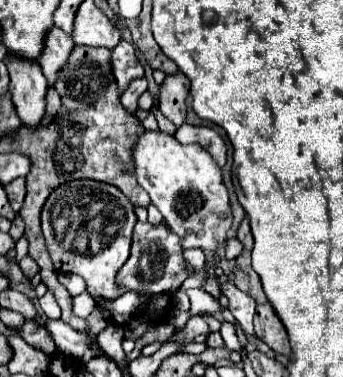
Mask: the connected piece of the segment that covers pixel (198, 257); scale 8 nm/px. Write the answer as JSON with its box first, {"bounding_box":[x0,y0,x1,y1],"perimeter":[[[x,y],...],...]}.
{"bounding_box":[185,250,205,274],"perimeter":[[[185,250],[185,258],[187,262],[201,274],[205,274],[205,254],[201,250]]]}

